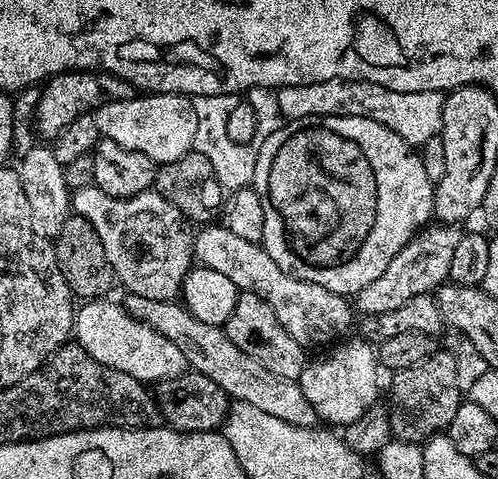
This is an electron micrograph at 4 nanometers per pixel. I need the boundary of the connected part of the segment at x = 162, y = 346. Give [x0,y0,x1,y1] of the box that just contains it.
[73,298,188,385]

